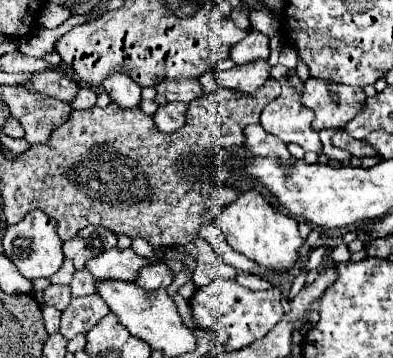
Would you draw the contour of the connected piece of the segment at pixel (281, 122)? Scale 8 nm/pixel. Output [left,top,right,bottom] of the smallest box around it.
[260,65,322,153]

